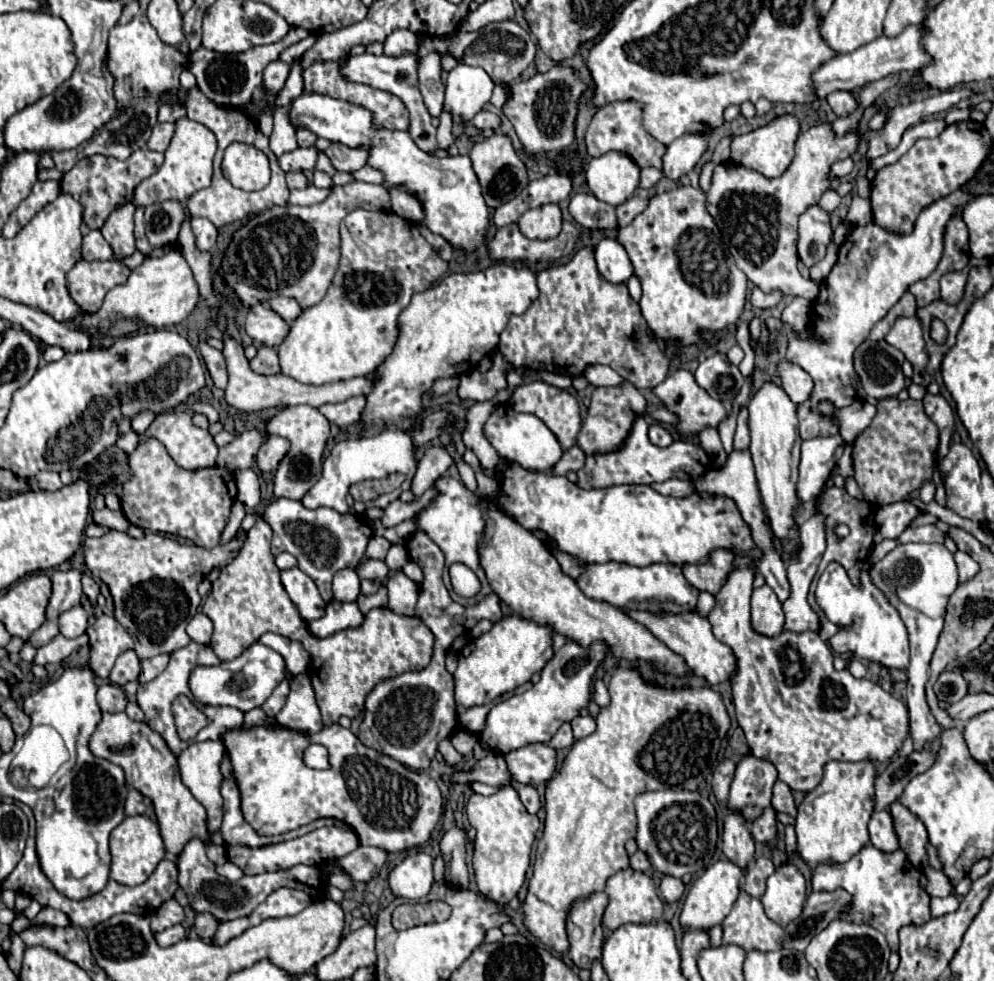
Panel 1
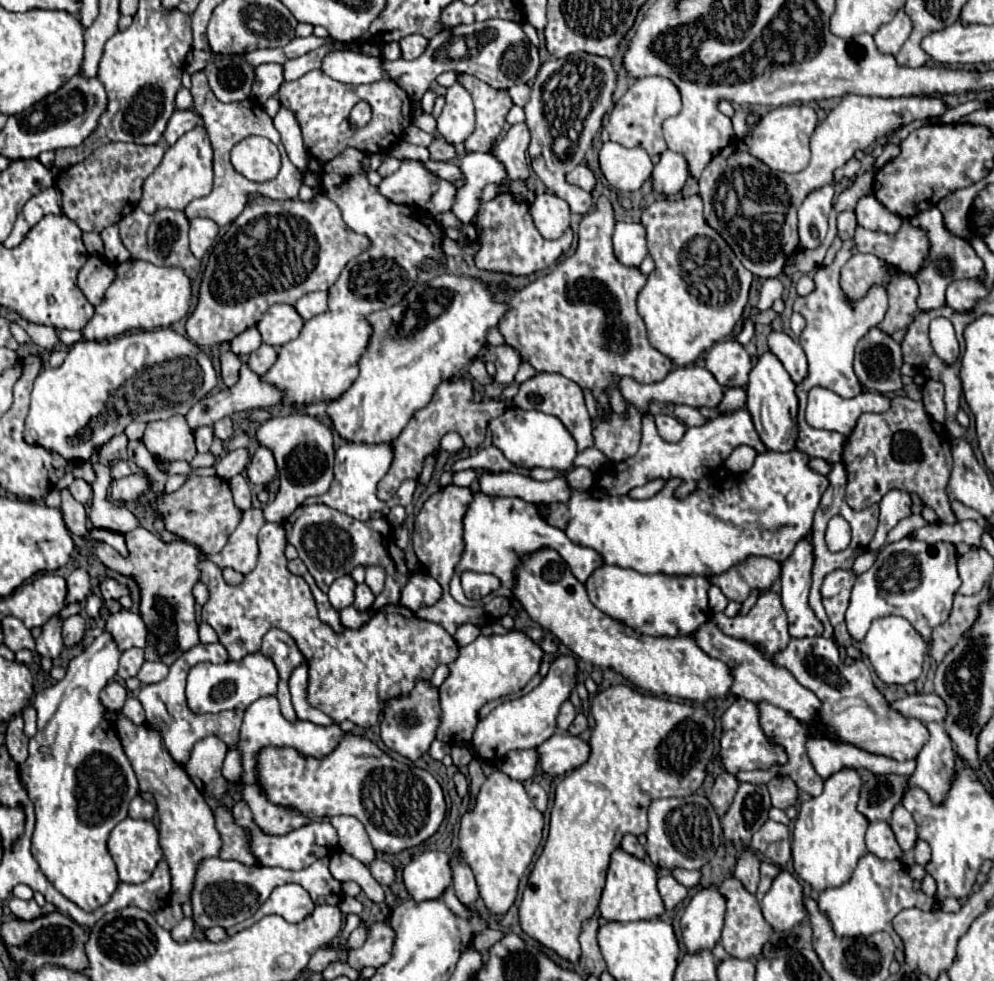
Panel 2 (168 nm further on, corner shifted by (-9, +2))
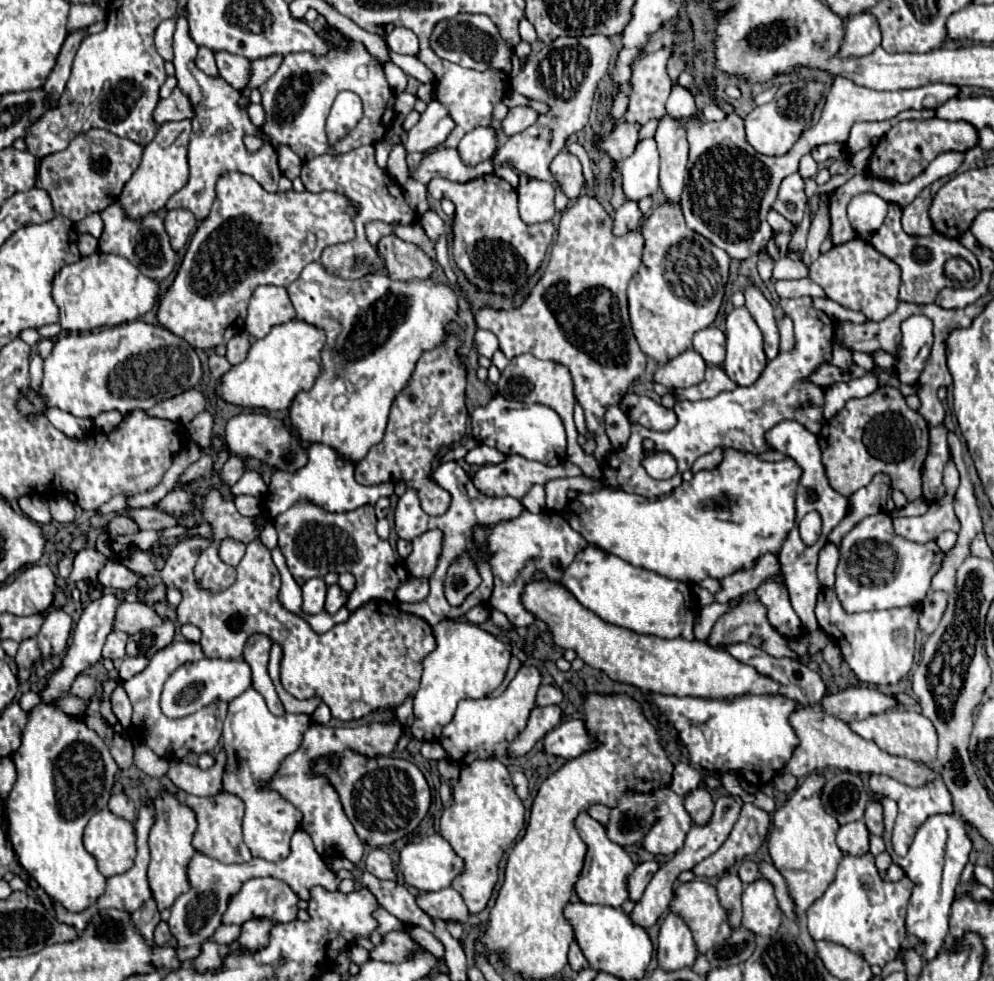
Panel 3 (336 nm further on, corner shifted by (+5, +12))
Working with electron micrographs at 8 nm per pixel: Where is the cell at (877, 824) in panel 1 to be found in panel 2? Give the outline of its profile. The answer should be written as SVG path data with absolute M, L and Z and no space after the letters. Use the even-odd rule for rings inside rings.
M876 822L876 824L868 826L868 830L866 830L866 848L868 848L870 854L874 854L882 860L896 860L902 854L888 822Z

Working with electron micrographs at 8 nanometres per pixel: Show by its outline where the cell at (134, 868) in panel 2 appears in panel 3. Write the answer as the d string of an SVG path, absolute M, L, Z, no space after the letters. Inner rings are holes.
M104 808L90 818L84 830L84 846L96 858L98 870L106 878L124 874L136 858L134 824Z

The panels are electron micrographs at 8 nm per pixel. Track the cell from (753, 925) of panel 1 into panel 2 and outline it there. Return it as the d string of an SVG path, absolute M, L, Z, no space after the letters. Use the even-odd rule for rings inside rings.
M728 878L718 886L718 892L726 898L726 914L724 914L724 930L722 930L722 946L728 956L748 960L762 952L762 946L768 942L772 928L762 918L760 902L750 892L744 890L744 886L736 878Z

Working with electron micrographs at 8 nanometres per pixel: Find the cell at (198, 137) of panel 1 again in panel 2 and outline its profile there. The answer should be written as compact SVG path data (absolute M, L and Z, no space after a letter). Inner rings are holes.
M198 124L186 132L174 146L170 146L158 164L158 168L146 178L142 188L140 208L146 214L154 214L158 208L184 210L194 198L204 198L212 190L212 146L206 128Z

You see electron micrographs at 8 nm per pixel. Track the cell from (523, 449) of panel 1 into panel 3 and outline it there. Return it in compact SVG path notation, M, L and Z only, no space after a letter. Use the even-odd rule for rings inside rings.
M494 396L488 404L472 412L472 432L478 444L492 446L506 456L518 454L528 460L536 460L548 466L562 464L566 460L566 434L560 416L542 404L526 404Z

